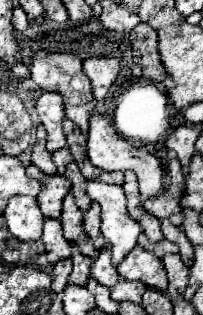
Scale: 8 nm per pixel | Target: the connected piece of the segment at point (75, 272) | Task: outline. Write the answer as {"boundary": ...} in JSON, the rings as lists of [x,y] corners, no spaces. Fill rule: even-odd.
{"boundary":[[[74,248],[74,252],[72,252],[70,258],[72,258],[74,266],[72,266],[72,272],[70,272],[70,276],[68,276],[68,284],[80,284],[80,286],[84,286],[84,284],[86,284],[86,278],[90,276],[92,258],[80,254],[78,248]]]}

